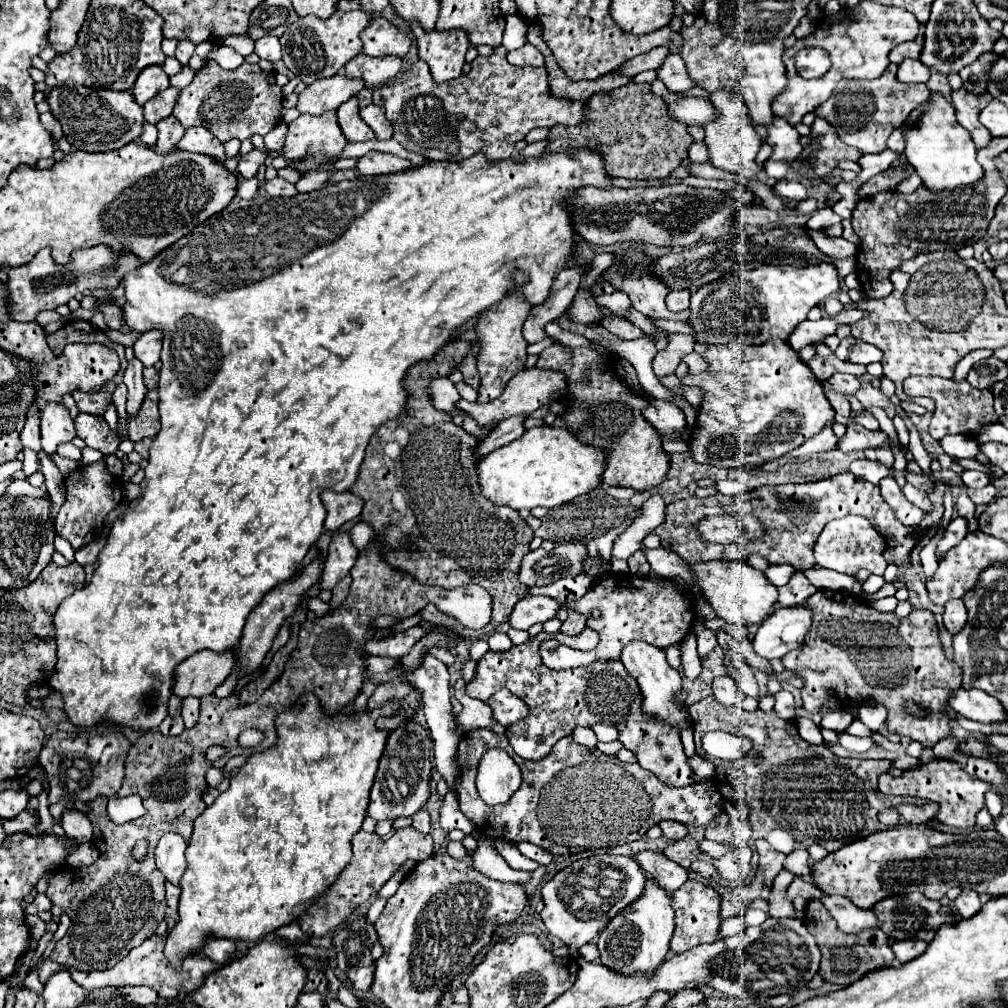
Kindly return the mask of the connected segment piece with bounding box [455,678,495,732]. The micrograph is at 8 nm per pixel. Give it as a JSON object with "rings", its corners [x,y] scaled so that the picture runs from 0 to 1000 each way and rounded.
{"rings":[[[457,673],[451,677],[451,692],[455,692],[455,696],[459,698],[459,704],[453,708],[459,726],[465,726],[469,722],[487,722],[491,718],[485,698],[461,690],[461,677]]]}

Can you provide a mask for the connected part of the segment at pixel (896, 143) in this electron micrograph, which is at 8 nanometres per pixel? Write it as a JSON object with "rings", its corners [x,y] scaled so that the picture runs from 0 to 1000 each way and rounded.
{"rings":[[[896,123],[894,127],[890,127],[890,129],[882,135],[880,147],[888,149],[888,151],[896,151],[896,149],[898,149],[898,127],[900,127],[900,123]]]}

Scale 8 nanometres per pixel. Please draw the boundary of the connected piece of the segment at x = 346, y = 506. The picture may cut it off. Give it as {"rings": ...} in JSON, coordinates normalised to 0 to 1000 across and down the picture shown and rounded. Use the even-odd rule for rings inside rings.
{"rings":[[[322,486],[318,490],[318,496],[324,504],[324,516],[322,516],[324,526],[334,526],[342,518],[352,516],[360,506],[360,496],[348,488],[334,490],[334,488]]]}

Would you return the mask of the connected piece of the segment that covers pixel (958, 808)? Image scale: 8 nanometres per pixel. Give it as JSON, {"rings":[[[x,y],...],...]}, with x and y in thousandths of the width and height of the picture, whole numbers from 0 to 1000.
{"rings":[[[930,754],[926,758],[916,758],[914,762],[896,766],[894,772],[888,772],[884,768],[872,770],[872,786],[928,794],[934,800],[930,813],[934,813],[939,819],[949,819],[949,821],[965,821],[967,819],[967,810],[977,800],[975,792],[981,782],[983,782],[983,778],[973,776],[967,770],[961,770],[955,762],[951,762],[949,756],[941,756],[941,754]]]}

